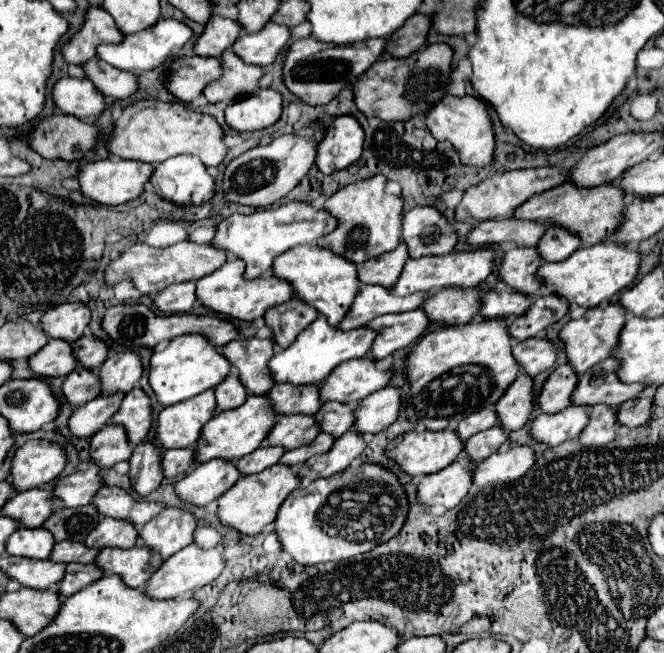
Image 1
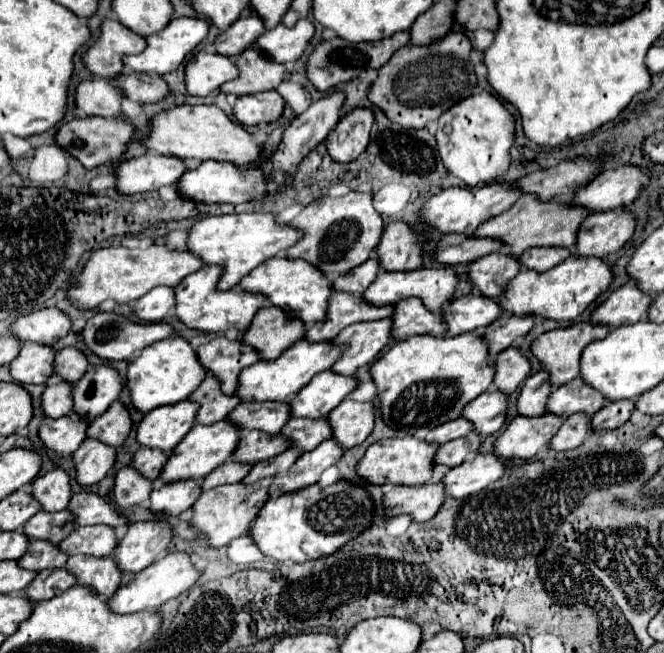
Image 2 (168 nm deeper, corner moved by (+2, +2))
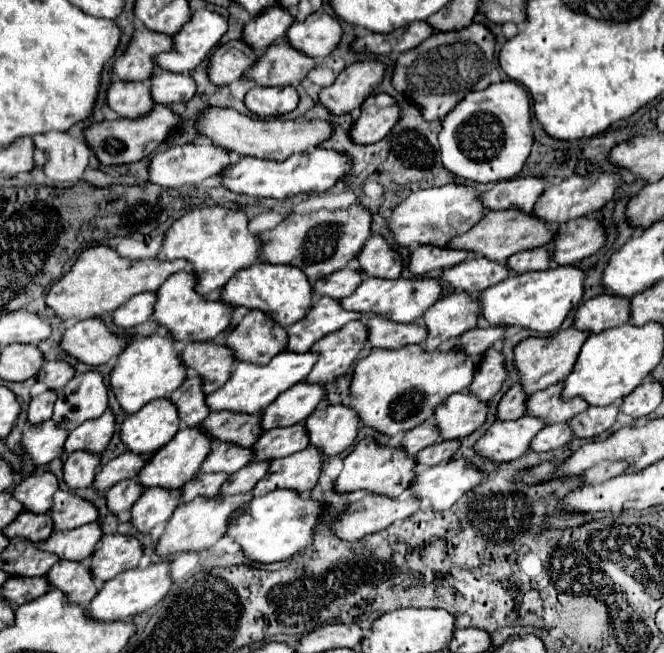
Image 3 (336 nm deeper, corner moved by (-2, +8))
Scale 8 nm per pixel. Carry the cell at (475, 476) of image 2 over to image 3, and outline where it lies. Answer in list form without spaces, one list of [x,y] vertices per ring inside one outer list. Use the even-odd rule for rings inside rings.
[[[453,458],[447,464],[427,468],[417,474],[413,494],[435,510],[451,508],[465,492],[481,484],[485,474],[465,458]]]

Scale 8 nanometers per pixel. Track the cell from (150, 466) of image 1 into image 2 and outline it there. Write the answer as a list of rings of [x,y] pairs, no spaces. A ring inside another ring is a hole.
[[[125,466],[115,476],[115,488],[113,488],[113,500],[121,508],[131,508],[135,504],[143,504],[149,500],[151,494],[151,482],[147,478],[139,478],[131,466]]]

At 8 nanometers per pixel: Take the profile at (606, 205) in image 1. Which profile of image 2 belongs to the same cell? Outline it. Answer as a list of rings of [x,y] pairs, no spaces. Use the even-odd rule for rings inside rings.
[[[521,194],[519,200],[505,210],[503,214],[483,222],[471,238],[493,238],[499,240],[503,246],[509,248],[509,256],[517,258],[521,252],[533,246],[561,246],[571,248],[575,244],[575,230],[579,230],[583,218],[587,218],[587,210],[569,206],[567,202],[551,200],[551,202],[539,202],[531,194]]]

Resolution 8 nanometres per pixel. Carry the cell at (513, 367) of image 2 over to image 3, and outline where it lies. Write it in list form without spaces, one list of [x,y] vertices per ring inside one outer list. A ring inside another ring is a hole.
[[[487,350],[483,362],[479,364],[475,372],[475,380],[469,386],[469,390],[479,398],[479,400],[491,400],[507,380],[509,372],[505,368],[505,356],[501,350]]]

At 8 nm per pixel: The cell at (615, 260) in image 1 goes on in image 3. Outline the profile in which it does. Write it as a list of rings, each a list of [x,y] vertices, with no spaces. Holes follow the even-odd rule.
[[[557,266],[545,272],[515,274],[477,296],[483,304],[481,316],[491,326],[525,326],[543,334],[555,332],[561,328],[569,312],[581,302],[585,278],[585,272],[577,266]]]

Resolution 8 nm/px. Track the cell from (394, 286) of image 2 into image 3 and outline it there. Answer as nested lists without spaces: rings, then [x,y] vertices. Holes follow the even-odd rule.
[[[369,276],[361,282],[361,286],[347,298],[341,300],[341,306],[345,310],[353,312],[375,312],[375,314],[387,314],[395,322],[415,322],[439,296],[443,296],[443,280],[439,278],[395,278],[395,280],[375,280]]]

